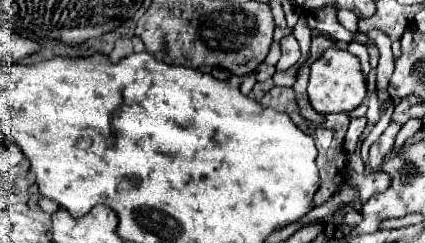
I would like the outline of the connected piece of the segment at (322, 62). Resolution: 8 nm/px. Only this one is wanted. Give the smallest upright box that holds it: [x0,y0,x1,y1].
[307,46,365,114]

